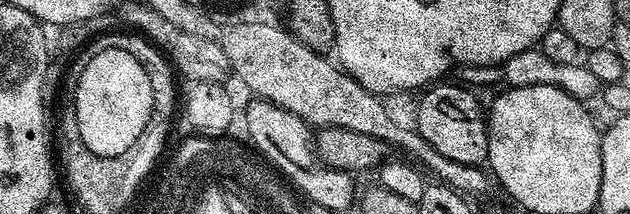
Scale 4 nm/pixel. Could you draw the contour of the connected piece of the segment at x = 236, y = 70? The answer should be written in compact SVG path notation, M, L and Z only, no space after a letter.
M244 20L228 25L218 36L220 47L226 54L231 73L263 101L281 106L286 112L294 112L312 128L342 128L362 132L366 136L381 138L391 147L401 146L413 159L418 158L437 174L441 183L447 184L465 196L484 194L488 190L489 175L481 167L458 164L458 160L446 160L442 152L434 152L415 129L399 126L392 114L383 106L381 99L362 84L345 74L335 61L327 62L318 50L306 48L281 25Z

